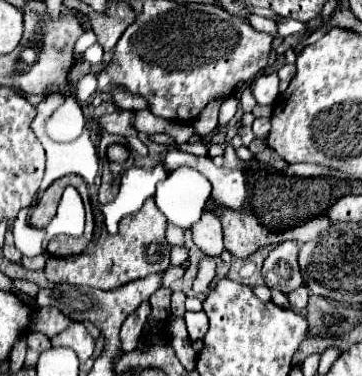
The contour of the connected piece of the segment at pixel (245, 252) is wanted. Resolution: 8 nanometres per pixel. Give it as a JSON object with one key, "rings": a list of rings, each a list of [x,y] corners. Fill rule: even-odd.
{"rings":[[[207,205],[207,209],[211,209],[223,225],[225,249],[239,259],[249,257],[265,245],[281,241],[281,237],[277,237],[277,233],[269,233],[269,229],[265,229],[249,209],[233,211],[213,205]]]}

